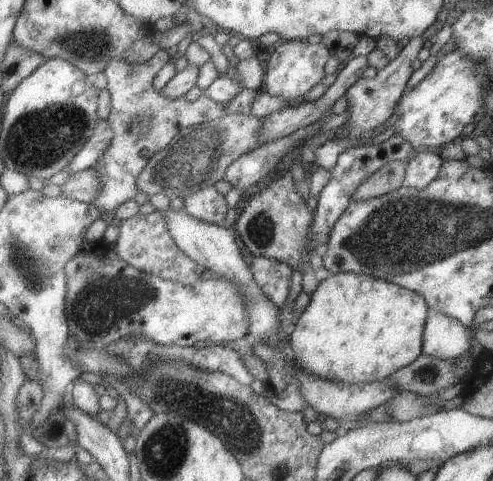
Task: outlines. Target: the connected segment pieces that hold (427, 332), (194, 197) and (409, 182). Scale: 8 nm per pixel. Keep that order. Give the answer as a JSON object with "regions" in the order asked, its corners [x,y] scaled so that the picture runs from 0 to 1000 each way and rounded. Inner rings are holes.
{"regions":[[[[870,647],[856,690],[858,734],[888,746],[921,753],[931,744],[941,744],[959,711],[955,686],[945,684],[923,659],[913,659],[886,647]]],[[[428,387],[400,395],[391,403],[379,405],[373,414],[373,435],[394,451],[412,462],[446,466],[456,459],[460,441],[454,407]]],[[[850,312],[828,331],[815,385],[856,393],[890,358],[897,333],[882,316]]]]}

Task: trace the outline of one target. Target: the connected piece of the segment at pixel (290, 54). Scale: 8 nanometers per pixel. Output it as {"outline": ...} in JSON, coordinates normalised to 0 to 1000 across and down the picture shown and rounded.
{"outline":[[[568,83],[544,110],[542,146],[529,189],[548,198],[570,200],[588,212],[588,220],[606,216],[606,200],[639,179],[659,156],[655,135],[669,119],[667,106],[653,87],[627,89],[615,83]]]}

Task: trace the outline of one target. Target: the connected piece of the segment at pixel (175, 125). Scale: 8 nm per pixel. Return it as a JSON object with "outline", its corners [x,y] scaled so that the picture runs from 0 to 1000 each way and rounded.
{"outline":[[[327,102],[292,131],[258,133],[247,125],[227,123],[209,146],[223,204],[223,235],[215,247],[231,281],[211,322],[189,345],[203,362],[207,389],[185,424],[203,439],[231,437],[280,401],[278,364],[290,353],[302,326],[323,316],[367,266],[428,254],[458,237],[456,218],[428,208],[412,191],[394,210],[379,212],[371,202],[335,204],[312,187],[306,166],[343,121],[337,102]]]}

